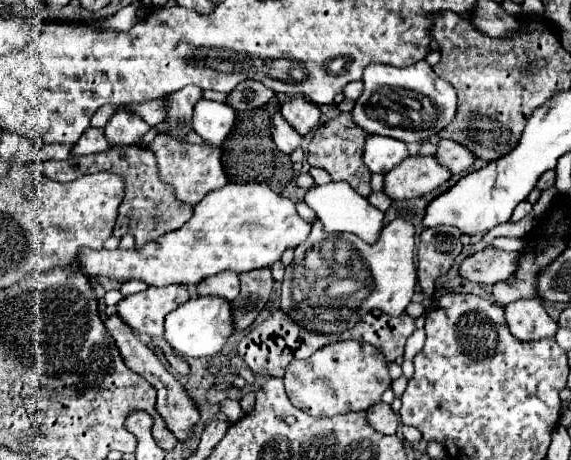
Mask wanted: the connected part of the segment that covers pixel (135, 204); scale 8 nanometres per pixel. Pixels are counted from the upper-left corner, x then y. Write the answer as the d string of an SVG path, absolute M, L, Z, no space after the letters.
M119 146L119 148L111 148L111 150L99 152L99 154L91 154L91 156L71 156L63 162L57 162L57 160L43 162L43 176L57 180L57 182L71 182L73 178L81 178L85 174L93 174L99 170L117 172L127 184L125 198L119 206L117 222L113 226L113 236L121 238L131 232L135 236L137 250L139 250L139 246L145 246L147 242L159 240L159 236L181 228L193 214L193 206L179 206L179 202L175 202L175 194L171 194L171 190L167 190L167 186L163 186L163 182L159 178L155 154L151 154L149 148Z

